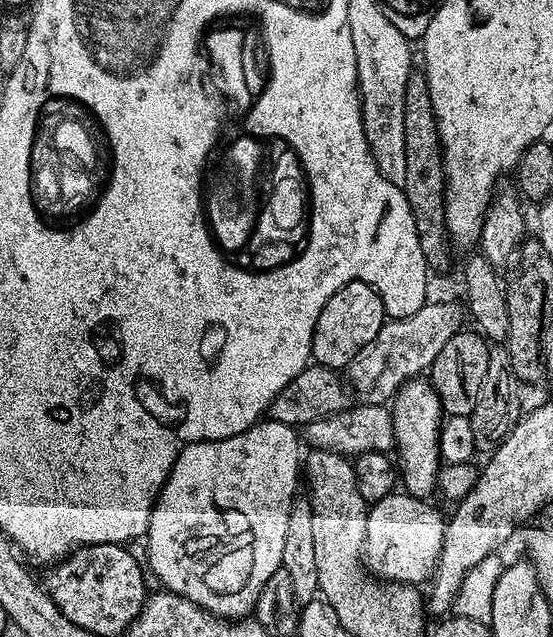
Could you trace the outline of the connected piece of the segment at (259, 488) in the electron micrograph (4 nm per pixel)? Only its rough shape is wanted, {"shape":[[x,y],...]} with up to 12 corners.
{"shape":[[296,427],[177,456],[147,562],[224,620],[281,569]]}

